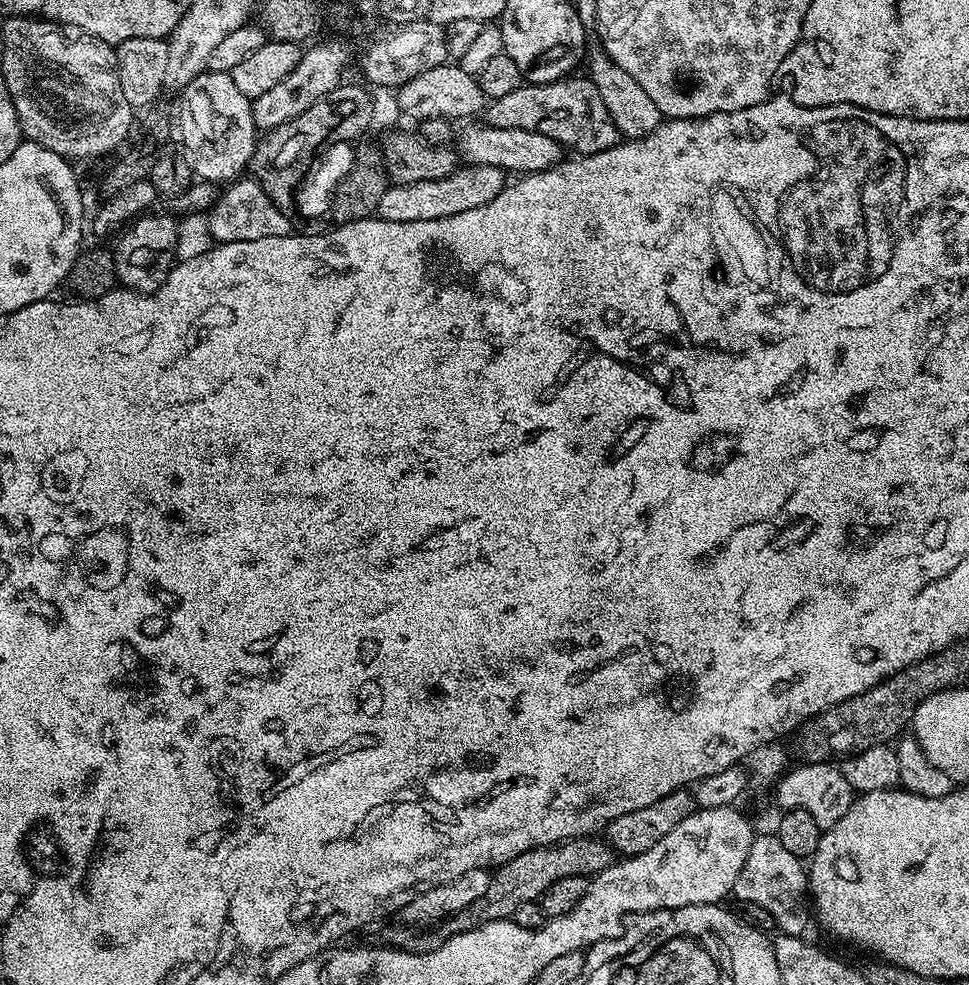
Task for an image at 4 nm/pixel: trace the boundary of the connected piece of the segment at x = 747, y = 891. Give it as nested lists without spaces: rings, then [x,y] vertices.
[[[757,835],[753,839],[750,854],[746,854],[746,862],[736,879],[734,896],[740,900],[745,900],[748,904],[753,904],[756,908],[761,908],[780,927],[779,931],[783,935],[804,936],[807,933],[808,916],[810,920],[810,889],[806,864],[801,857],[790,854],[790,850],[786,850],[786,846],[782,846],[782,842],[776,835]]]

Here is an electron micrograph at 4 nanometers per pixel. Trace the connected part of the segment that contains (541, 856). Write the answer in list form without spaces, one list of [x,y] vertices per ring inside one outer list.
[[[578,836],[574,840],[561,840],[559,844],[545,844],[543,848],[526,850],[526,854],[518,854],[518,858],[508,860],[492,872],[490,886],[482,893],[482,898],[470,902],[466,910],[458,910],[448,920],[442,920],[435,926],[395,926],[384,932],[383,943],[393,948],[401,948],[407,952],[429,952],[442,942],[446,942],[454,934],[462,934],[466,930],[474,930],[486,922],[507,920],[526,902],[540,900],[544,892],[562,878],[585,876],[591,878],[614,863],[611,844],[592,836]]]

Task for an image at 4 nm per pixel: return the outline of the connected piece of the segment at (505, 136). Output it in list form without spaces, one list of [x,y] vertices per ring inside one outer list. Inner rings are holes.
[[[486,122],[465,123],[464,129],[459,129],[454,140],[454,148],[461,161],[469,165],[481,164],[501,168],[506,174],[531,174],[546,172],[556,167],[565,159],[566,150],[554,138],[546,138],[546,134],[538,134],[534,130],[514,130],[513,128],[495,128]]]

